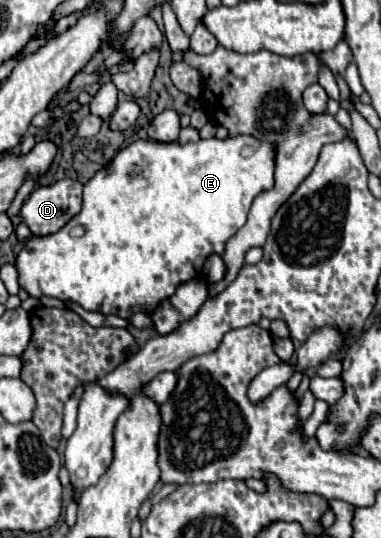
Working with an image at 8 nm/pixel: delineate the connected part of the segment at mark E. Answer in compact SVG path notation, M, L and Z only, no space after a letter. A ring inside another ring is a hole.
M237 135L237 137L227 137L227 139L199 139L199 141L189 141L185 145L171 141L171 143L159 143L159 141L151 141L151 139L139 139L131 145L127 145L125 149L121 149L101 171L97 171L93 175L93 179L85 185L83 189L83 209L77 217L73 217L59 233L49 235L49 237L31 237L23 251L17 255L17 271L19 271L19 285L23 289L27 289L27 293L31 297L41 297L41 295L49 295L49 297L57 297L61 301L75 301L79 303L83 309L87 311L99 311L99 313L113 313L119 315L123 319L129 319L133 313L147 313L151 315L157 305L161 301L165 301L167 297L171 297L171 293L175 293L175 289L181 283L193 281L197 277L197 273L203 269L205 261L209 255L219 253L223 255L225 243L245 225L251 201L273 187L273 171L275 171L275 143L269 141L259 141L251 135ZM75 225L85 225L87 233L83 237L71 237L71 227Z

